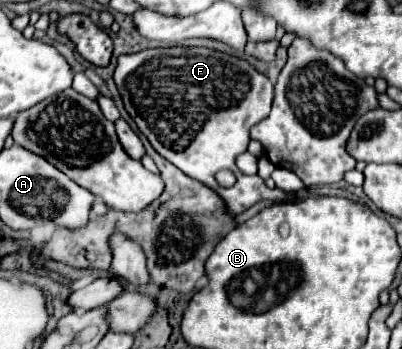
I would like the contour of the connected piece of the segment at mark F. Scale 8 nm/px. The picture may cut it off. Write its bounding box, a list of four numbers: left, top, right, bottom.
[113,48,295,216]

